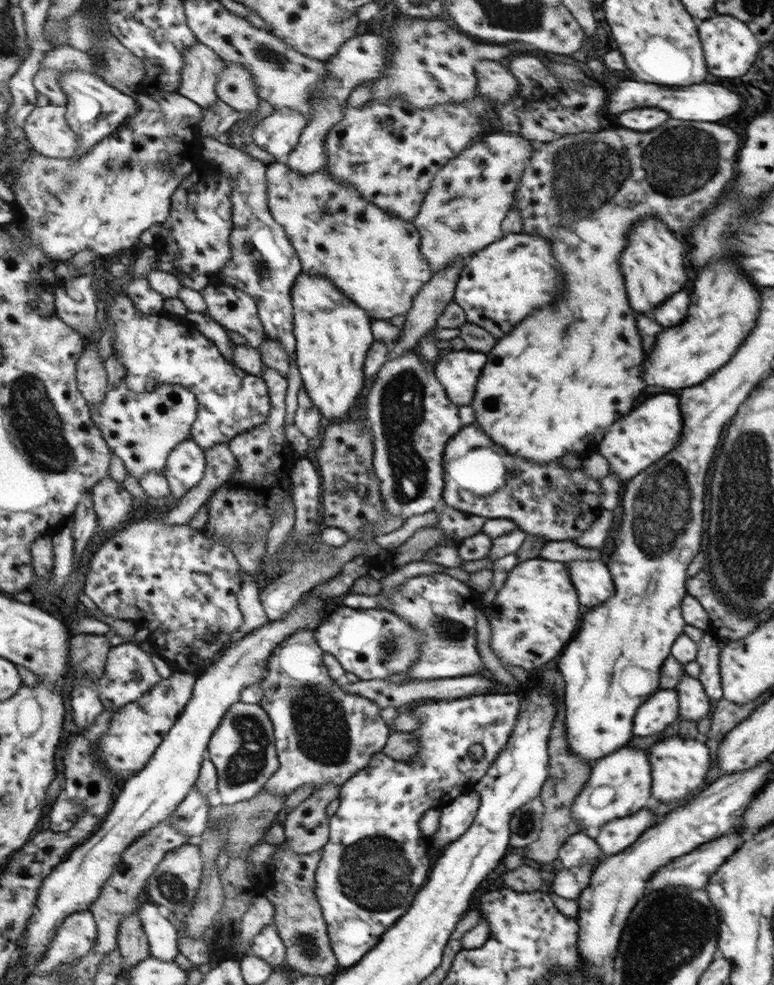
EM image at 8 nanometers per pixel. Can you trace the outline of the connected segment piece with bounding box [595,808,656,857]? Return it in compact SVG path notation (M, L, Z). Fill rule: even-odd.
M642 808L633 815L606 823L600 828L600 833L595 840L601 846L604 857L620 854L636 843L654 822L656 822L654 812Z

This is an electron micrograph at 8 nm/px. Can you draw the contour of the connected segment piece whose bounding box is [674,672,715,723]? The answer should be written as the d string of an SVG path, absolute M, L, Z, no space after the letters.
M684 674L677 684L680 695L680 718L697 723L702 717L711 716L714 702L705 693L703 684L694 677Z

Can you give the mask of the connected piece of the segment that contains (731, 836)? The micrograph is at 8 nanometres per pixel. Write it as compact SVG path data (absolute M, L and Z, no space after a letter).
M739 830L730 831L726 834L720 838L713 839L709 843L702 844L697 850L693 850L689 855L682 856L680 859L676 859L669 866L660 868L661 870L654 876L653 882L646 888L646 892L662 890L670 886L686 886L694 890L705 888L718 871L718 867L724 864L730 856L734 855L734 852L744 844L748 837L744 832L739 832Z

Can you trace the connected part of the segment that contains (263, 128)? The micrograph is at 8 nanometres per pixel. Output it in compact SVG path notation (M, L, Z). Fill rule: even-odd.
M276 110L257 123L255 142L283 162L298 148L308 125L309 118L303 112Z

